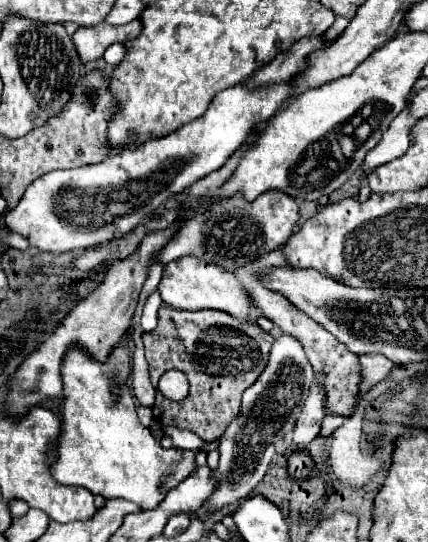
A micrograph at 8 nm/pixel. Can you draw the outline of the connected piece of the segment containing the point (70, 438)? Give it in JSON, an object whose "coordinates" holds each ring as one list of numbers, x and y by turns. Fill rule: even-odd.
{"coordinates":[[118,344,108,362,94,362,84,350,70,348,62,364,64,426,56,444,56,462,52,466,54,478,64,486,82,486,104,500,124,498,140,506,140,510,154,510,168,490,176,488,194,470,194,450,172,446,164,450,160,442,140,424,136,404,130,388,130,354,124,344]]}

